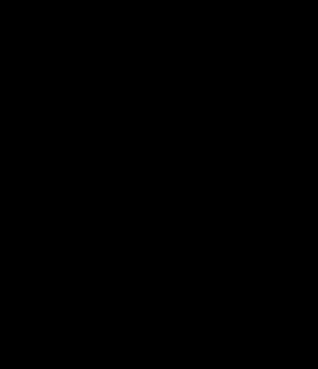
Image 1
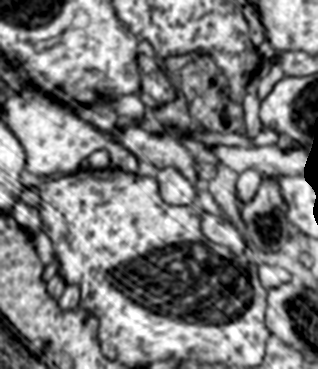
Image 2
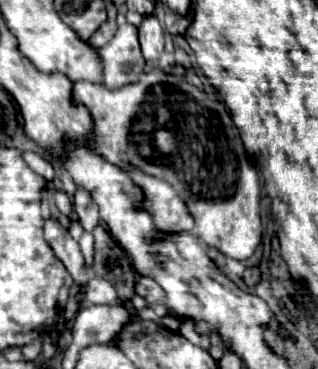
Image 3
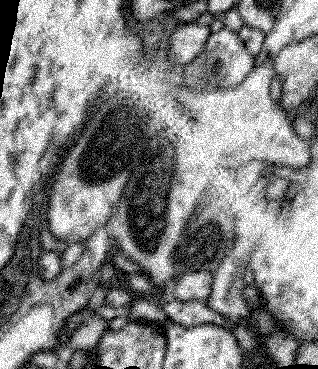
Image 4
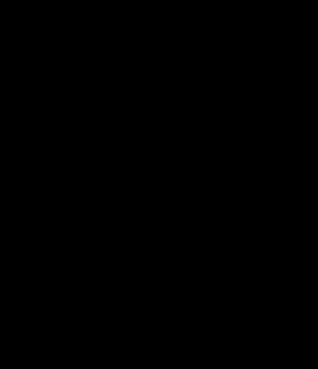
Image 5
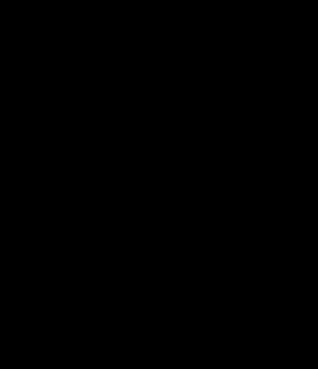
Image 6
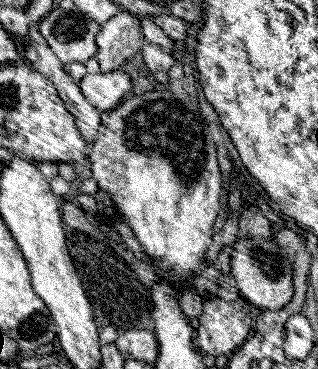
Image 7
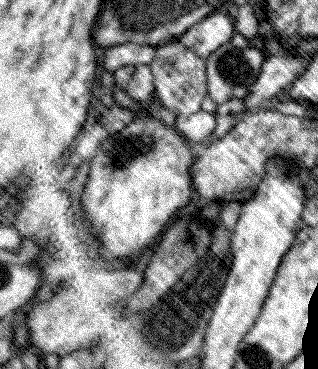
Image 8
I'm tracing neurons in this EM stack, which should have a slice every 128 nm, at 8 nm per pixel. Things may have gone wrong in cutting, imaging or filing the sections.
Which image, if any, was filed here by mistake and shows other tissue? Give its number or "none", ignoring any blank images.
2

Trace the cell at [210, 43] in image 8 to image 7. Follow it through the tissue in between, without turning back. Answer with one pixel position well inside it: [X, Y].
[98, 6]

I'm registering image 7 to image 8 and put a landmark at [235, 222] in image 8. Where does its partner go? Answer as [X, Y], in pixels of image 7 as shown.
[52, 183]

